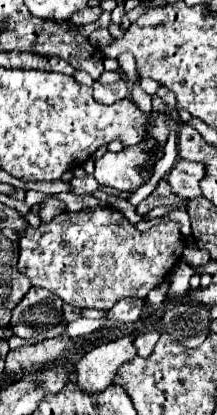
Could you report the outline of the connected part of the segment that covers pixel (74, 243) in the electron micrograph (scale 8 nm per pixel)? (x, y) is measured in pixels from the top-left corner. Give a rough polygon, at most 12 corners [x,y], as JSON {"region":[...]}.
{"region":[[118,210],[24,228],[18,270],[70,306],[146,298],[182,250],[174,220]]}

